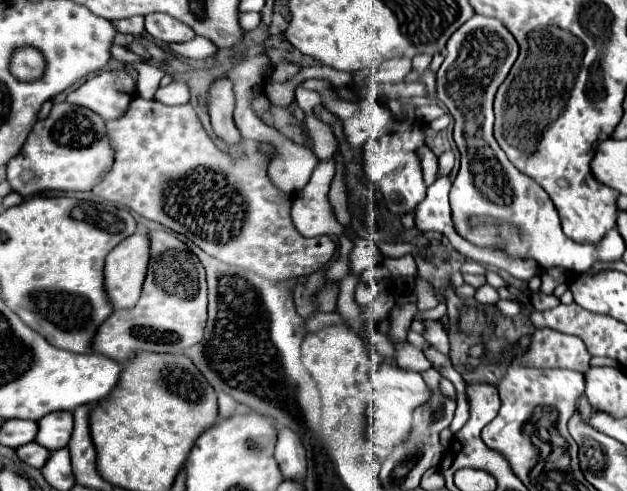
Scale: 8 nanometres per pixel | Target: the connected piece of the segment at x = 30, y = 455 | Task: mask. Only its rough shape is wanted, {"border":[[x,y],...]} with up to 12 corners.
{"border":[[38,443],[18,447],[28,465],[44,467],[50,451]]}

